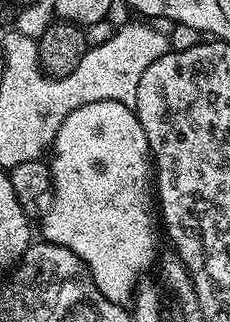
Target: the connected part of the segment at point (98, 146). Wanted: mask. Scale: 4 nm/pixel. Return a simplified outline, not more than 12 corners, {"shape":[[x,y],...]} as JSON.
{"shape":[[93,101],[49,148],[42,238],[114,303],[161,255],[132,108]]}

